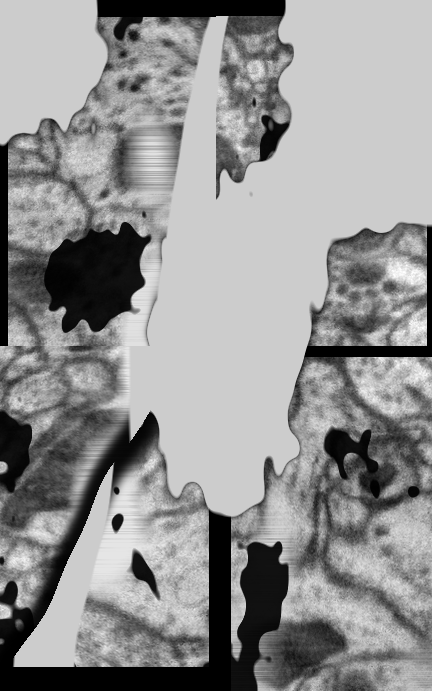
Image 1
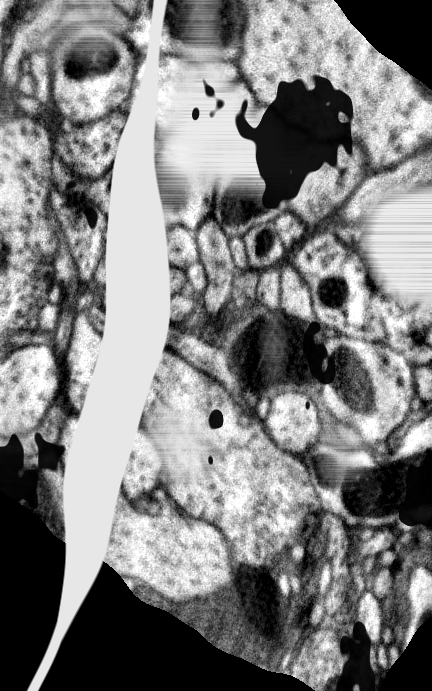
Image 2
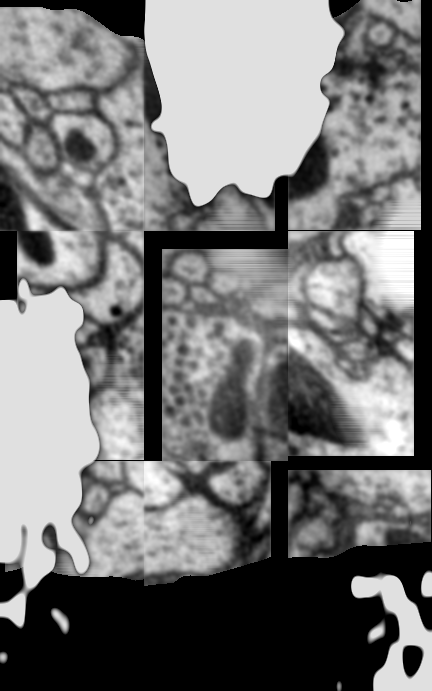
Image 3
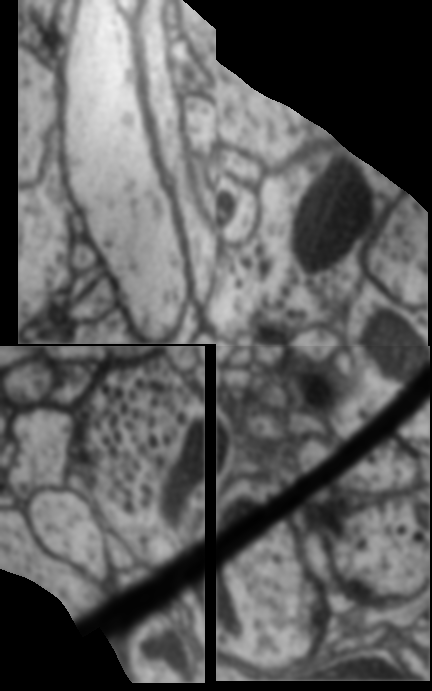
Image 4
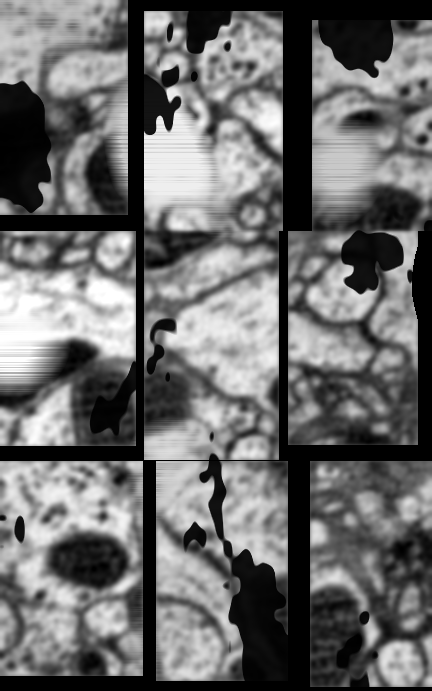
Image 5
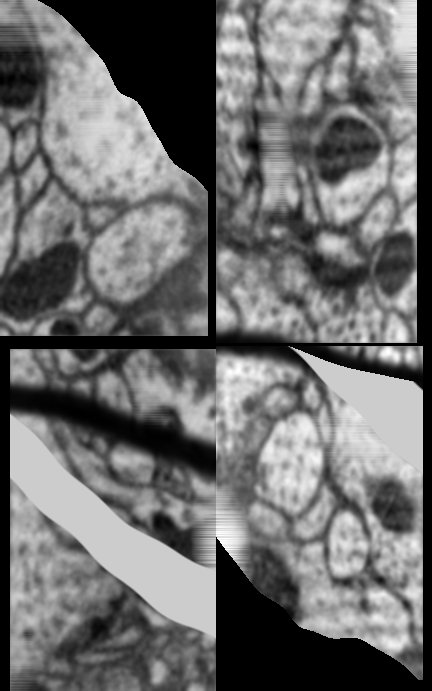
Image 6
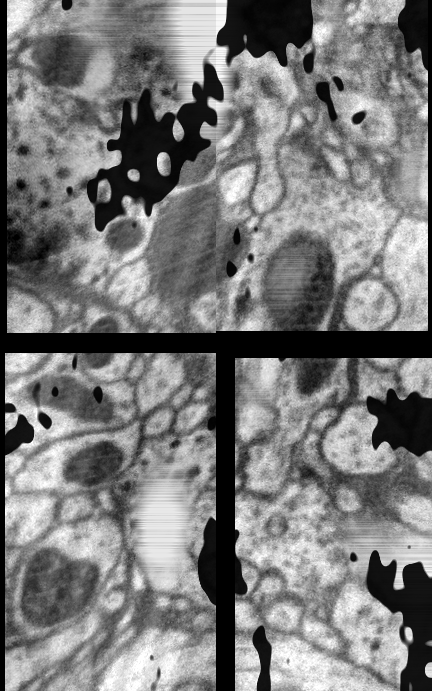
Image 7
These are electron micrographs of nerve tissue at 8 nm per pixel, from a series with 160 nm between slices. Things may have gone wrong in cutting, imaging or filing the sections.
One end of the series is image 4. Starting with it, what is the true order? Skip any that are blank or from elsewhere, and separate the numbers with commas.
4, 3, 1, 5, 7, 6, 2

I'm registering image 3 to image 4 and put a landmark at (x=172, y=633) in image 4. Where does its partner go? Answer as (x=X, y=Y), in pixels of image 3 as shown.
(x=376, y=522)

